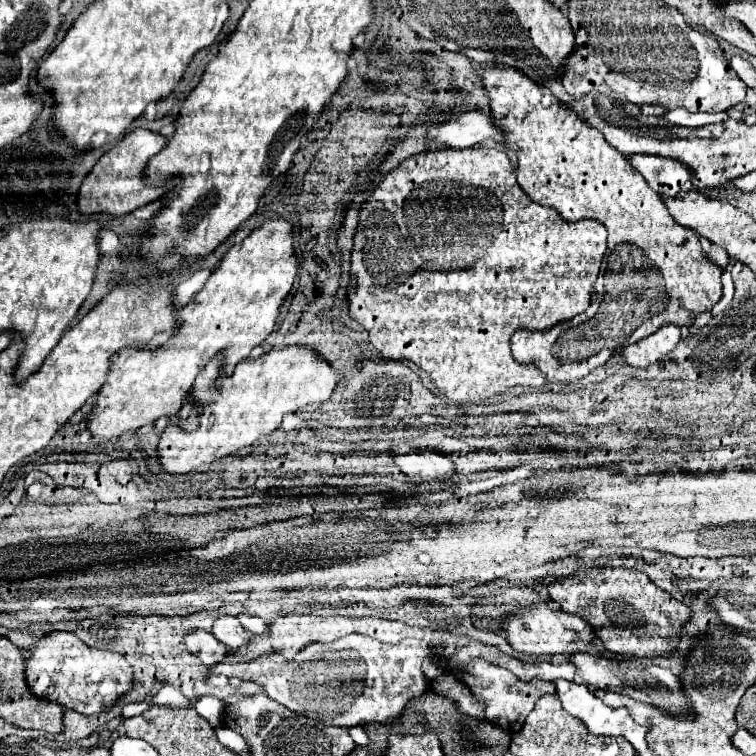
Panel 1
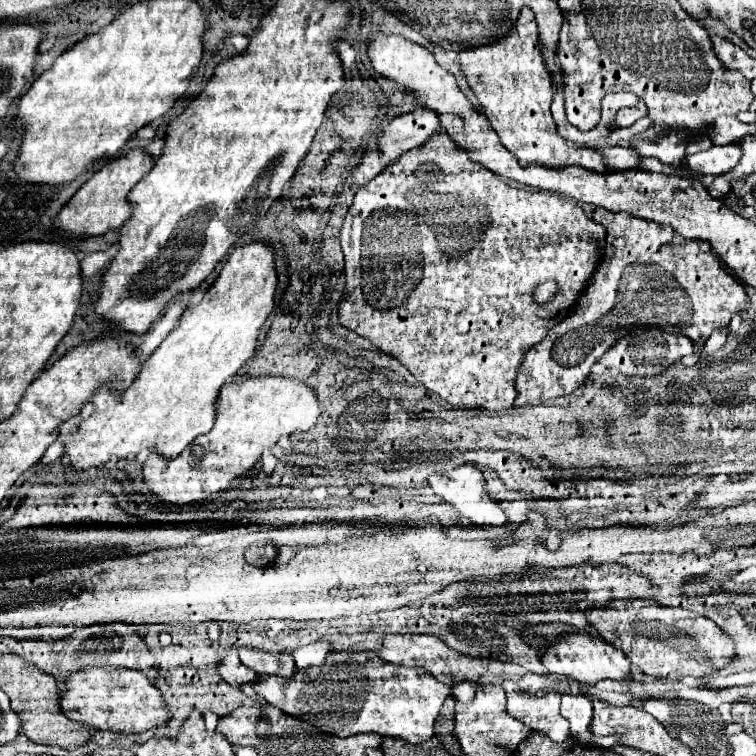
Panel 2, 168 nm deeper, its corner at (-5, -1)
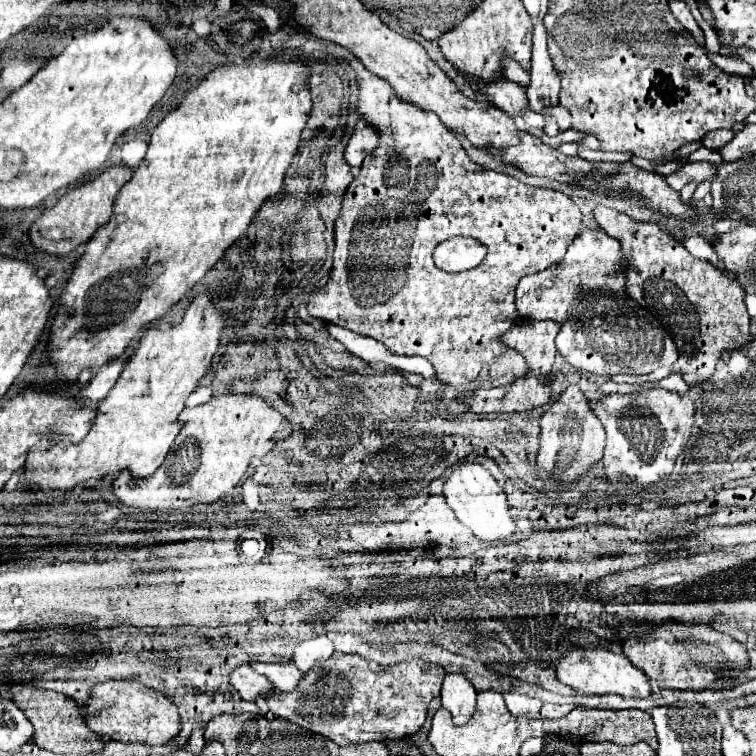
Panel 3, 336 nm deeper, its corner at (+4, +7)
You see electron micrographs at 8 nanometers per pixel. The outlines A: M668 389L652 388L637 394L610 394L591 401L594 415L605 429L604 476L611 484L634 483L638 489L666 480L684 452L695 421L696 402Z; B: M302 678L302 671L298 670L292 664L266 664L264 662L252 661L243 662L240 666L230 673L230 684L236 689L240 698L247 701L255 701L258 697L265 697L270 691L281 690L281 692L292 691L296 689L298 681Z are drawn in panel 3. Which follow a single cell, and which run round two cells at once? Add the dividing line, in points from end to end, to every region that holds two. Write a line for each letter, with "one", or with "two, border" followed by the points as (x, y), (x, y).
A: one
B: two, border (249, 663), (262, 674), (274, 688)

